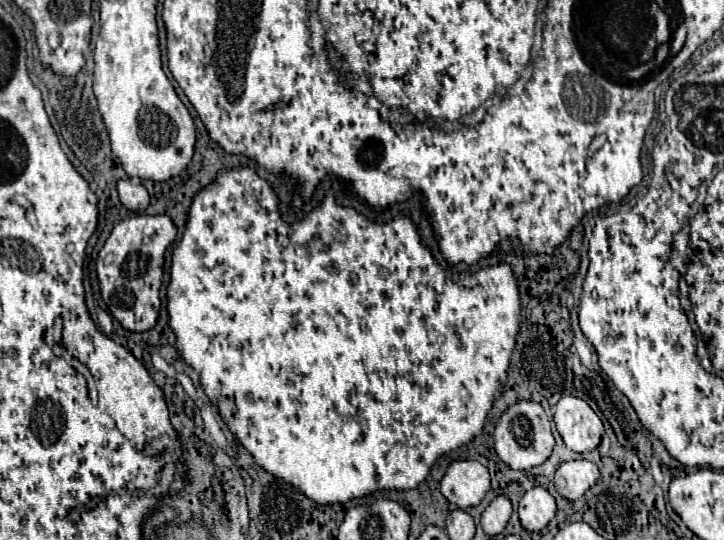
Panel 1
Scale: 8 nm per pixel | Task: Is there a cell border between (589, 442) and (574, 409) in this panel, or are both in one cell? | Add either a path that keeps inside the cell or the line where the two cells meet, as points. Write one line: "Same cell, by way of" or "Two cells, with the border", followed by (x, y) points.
Same cell, by way of (586, 441), (585, 414)

